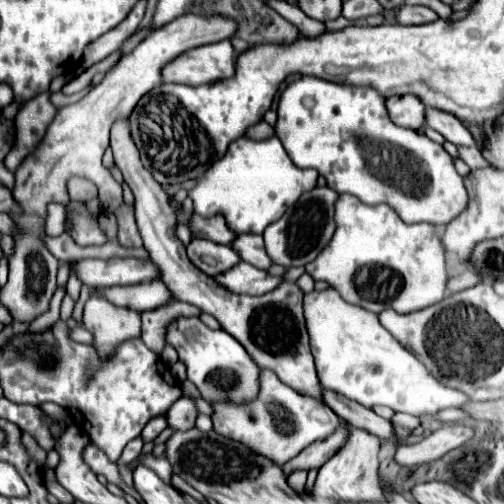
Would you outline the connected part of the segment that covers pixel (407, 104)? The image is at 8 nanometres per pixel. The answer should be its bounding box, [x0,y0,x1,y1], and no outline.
[386,96,426,130]

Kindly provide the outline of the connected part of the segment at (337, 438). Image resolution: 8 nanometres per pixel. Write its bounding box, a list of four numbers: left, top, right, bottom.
[282,426,346,478]

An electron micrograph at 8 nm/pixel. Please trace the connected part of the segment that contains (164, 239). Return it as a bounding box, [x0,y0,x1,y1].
[110,120,322,400]

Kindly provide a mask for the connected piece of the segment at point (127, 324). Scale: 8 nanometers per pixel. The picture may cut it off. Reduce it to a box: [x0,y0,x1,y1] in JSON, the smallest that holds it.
[82,296,140,360]

